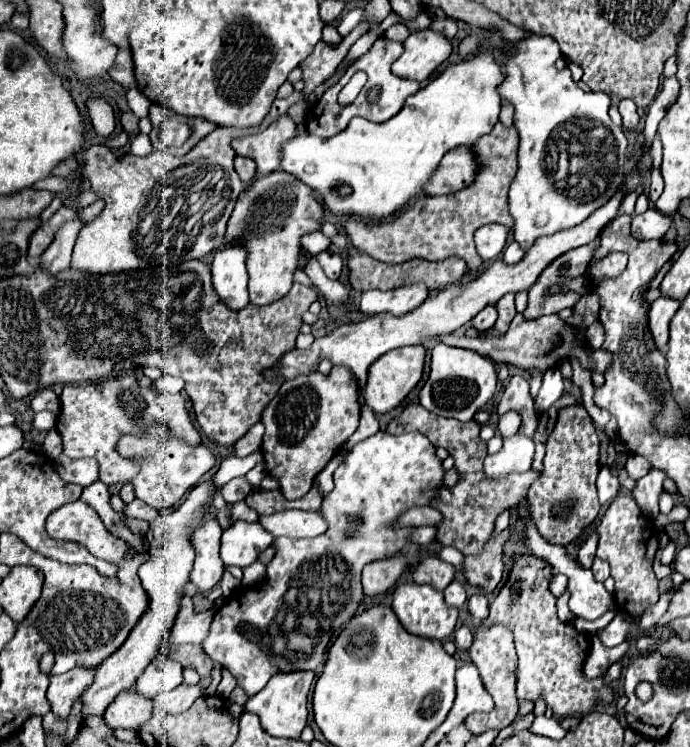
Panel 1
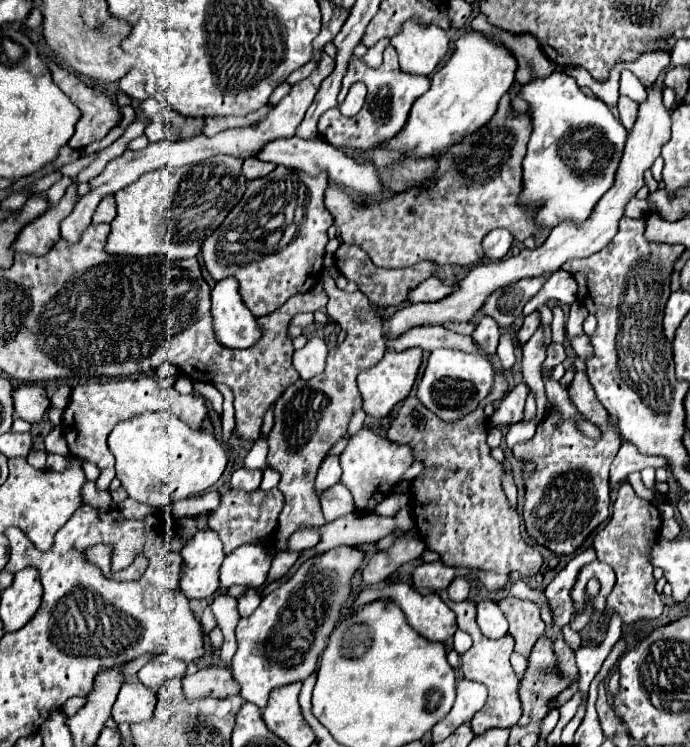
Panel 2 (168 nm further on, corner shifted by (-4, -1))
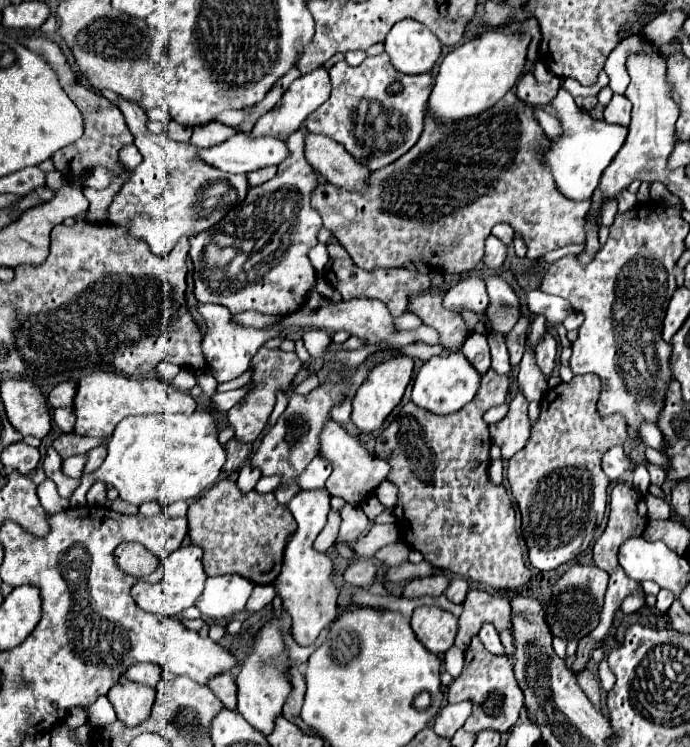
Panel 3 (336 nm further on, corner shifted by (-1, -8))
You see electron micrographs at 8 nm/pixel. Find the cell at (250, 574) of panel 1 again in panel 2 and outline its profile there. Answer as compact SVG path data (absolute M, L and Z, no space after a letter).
M278 552L276 558L272 560L272 566L270 566L270 572L268 572L268 580L278 580L282 578L290 568L292 564L298 560L298 552Z

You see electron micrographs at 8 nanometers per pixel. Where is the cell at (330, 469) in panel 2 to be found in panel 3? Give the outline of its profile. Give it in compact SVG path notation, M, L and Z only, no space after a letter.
M327 489L323 491L301 491L291 499L289 511L293 513L297 521L297 531L289 539L285 547L285 559L283 559L283 569L275 581L275 591L283 601L285 611L291 615L291 637L299 645L311 645L317 635L329 627L335 617L337 617L337 585L333 581L333 565L331 559L323 553L317 553L313 549L313 541L319 535L319 531L327 523L327 513L329 513L329 493Z

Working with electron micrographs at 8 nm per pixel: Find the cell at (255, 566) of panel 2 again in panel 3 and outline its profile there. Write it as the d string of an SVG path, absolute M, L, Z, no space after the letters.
M241 575L207 577L205 589L199 595L195 607L203 617L227 619L245 609L253 587L255 585Z

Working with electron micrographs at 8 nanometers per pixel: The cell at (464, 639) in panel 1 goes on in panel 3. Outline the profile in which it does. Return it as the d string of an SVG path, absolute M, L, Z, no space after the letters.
M451 647L447 653L445 653L445 671L457 679L461 675L461 669L463 669L463 651L459 651L459 647Z

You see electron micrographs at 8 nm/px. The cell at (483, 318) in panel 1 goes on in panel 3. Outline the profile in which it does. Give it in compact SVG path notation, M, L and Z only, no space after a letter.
M481 333L469 335L461 351L467 357L467 361L479 371L479 375L483 375L489 369L491 355L489 355L489 345L487 345L487 337L485 335L481 335Z

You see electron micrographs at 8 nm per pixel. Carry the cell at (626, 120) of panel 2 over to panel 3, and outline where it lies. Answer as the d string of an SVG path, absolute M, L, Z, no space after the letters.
M613 95L613 99L609 101L609 105L603 111L603 119L607 123L617 123L617 125L627 127L629 117L631 117L631 103L623 95Z

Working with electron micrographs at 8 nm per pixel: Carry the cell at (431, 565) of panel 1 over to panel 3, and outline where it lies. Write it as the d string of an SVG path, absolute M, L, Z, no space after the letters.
M429 575L429 577L417 577L411 579L405 589L403 589L403 597L407 599L415 599L415 597L423 597L423 595L433 595L439 597L449 585L449 579L445 575Z

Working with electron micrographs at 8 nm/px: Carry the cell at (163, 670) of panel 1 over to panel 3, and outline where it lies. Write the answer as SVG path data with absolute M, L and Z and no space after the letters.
M135 663L127 669L125 677L129 681L135 681L135 683L143 683L143 685L149 685L149 687L157 687L159 679L161 679L161 667L155 665L155 663Z

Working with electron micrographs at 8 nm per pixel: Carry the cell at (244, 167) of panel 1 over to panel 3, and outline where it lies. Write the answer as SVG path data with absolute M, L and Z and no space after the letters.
M263 167L263 171L251 171L247 177L249 177L249 185L255 187L255 185L263 185L265 181L269 181L273 175L275 175L277 167Z

